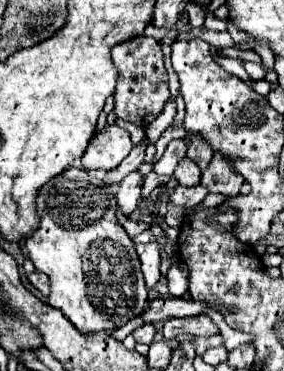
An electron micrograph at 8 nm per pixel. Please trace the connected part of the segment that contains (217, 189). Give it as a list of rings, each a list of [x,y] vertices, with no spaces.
[[[215,154],[207,170],[201,174],[201,186],[205,186],[211,194],[223,194],[227,198],[239,196],[241,184],[245,180],[227,166],[225,158],[221,154]]]

